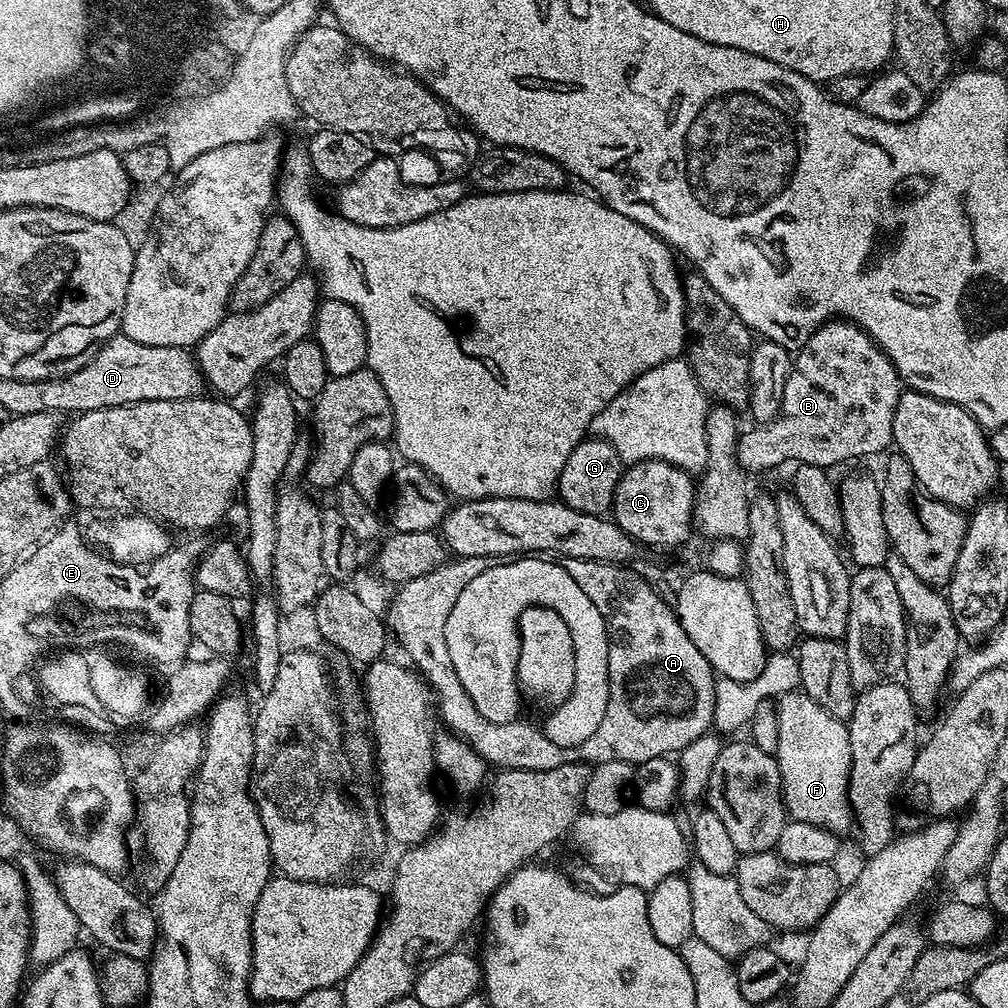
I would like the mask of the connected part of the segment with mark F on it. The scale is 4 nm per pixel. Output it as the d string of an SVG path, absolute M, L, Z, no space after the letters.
M802 690L788 692L779 697L774 704L778 714L778 746L774 753L780 771L780 785L784 791L784 810L793 820L817 824L831 832L844 834L853 827L852 807L848 804L848 779L850 778L850 734L845 721L826 714L814 698Z

